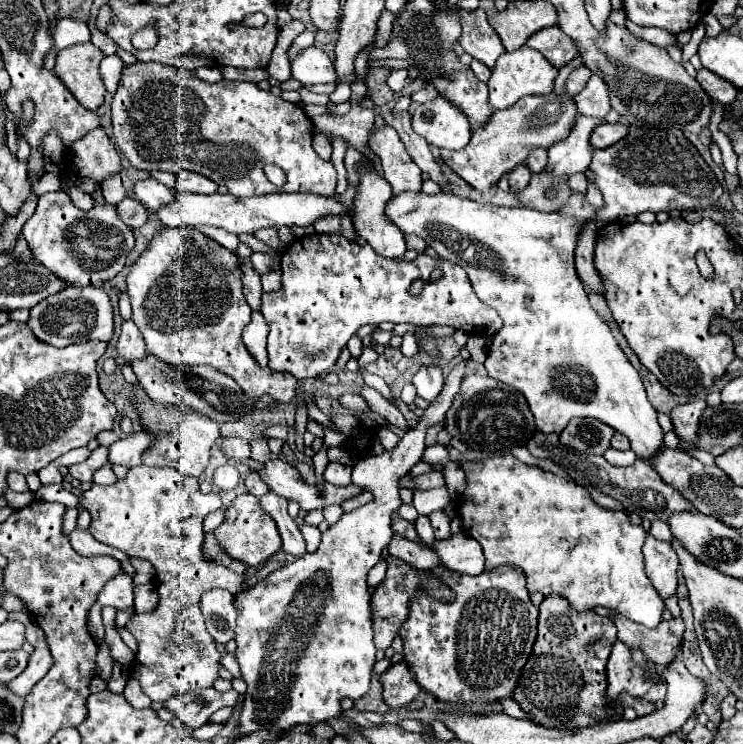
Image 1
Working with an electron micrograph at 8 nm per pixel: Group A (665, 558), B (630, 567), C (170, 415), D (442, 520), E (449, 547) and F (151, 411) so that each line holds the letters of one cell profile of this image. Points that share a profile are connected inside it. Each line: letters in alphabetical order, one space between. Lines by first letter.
A
B
C F
D
E

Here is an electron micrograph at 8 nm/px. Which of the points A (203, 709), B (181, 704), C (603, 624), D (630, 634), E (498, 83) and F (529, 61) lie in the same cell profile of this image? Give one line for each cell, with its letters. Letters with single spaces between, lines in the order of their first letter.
A B
C
D
E F

